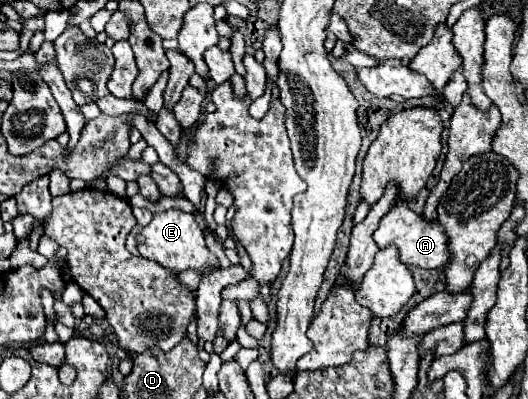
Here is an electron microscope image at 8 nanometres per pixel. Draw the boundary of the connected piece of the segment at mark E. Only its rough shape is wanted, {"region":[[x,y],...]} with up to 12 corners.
{"region":[[154,214],[140,256],[172,272],[218,264],[194,214]]}

